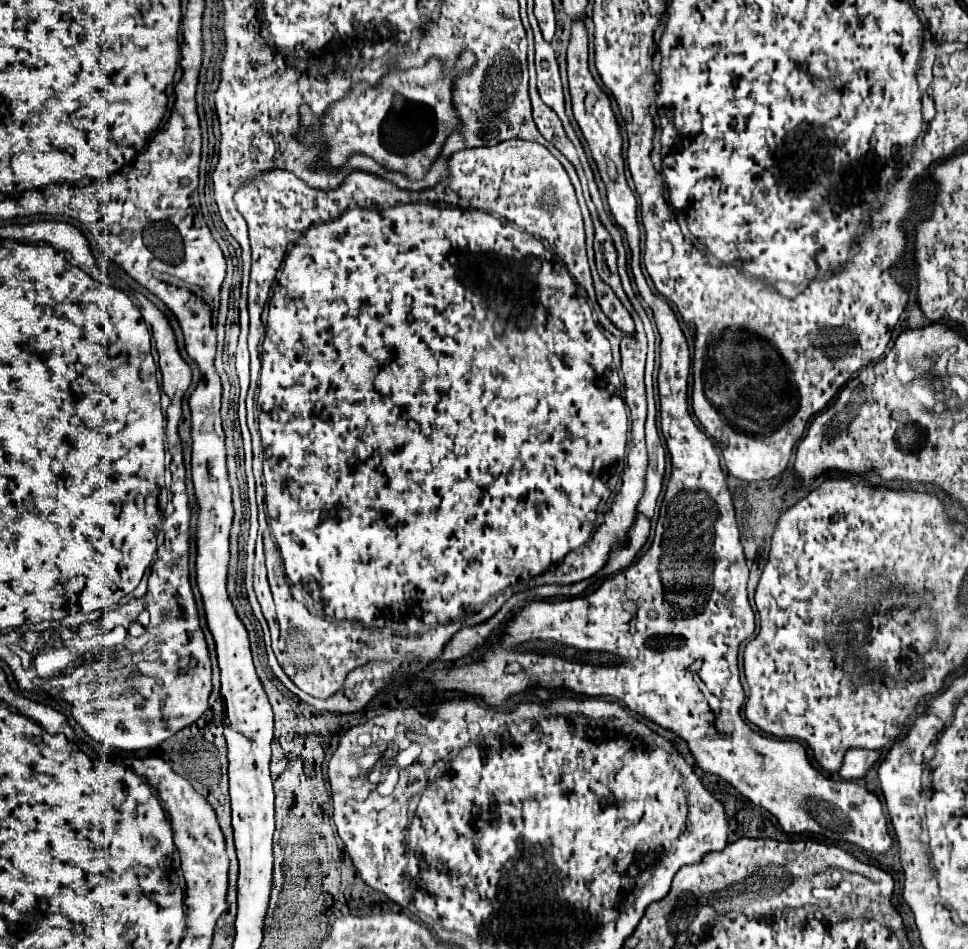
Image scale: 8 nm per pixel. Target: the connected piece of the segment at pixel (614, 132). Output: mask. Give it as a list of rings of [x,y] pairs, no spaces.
[[[575,20],[571,26],[571,40],[567,48],[567,74],[569,74],[569,92],[573,102],[573,116],[591,148],[591,154],[597,162],[599,174],[607,186],[607,202],[611,210],[637,210],[637,200],[625,180],[625,162],[623,162],[623,138],[617,124],[617,118],[611,110],[609,96],[599,88],[587,66],[587,28],[583,20]]]

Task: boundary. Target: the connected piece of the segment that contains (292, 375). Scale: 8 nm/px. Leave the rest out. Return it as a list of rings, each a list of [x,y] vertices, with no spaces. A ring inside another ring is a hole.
[[[505,140],[493,148],[473,148],[453,154],[449,160],[449,172],[451,180],[423,192],[413,192],[411,196],[411,192],[399,190],[397,186],[363,172],[353,172],[339,190],[323,192],[305,186],[305,182],[293,178],[293,174],[285,170],[271,170],[259,174],[253,182],[247,182],[235,194],[237,210],[249,226],[253,252],[249,280],[251,322],[261,322],[263,306],[271,298],[265,336],[257,346],[257,356],[261,360],[257,422],[263,460],[261,468],[255,468],[255,476],[263,484],[263,500],[267,504],[271,534],[277,542],[285,570],[281,574],[281,582],[269,584],[281,626],[281,652],[275,652],[275,656],[293,684],[315,698],[333,696],[333,692],[341,690],[345,674],[365,662],[435,660],[445,642],[463,626],[463,622],[465,626],[475,626],[481,620],[485,622],[485,618],[491,618],[495,610],[503,606],[511,592],[521,592],[529,586],[542,584],[569,584],[593,576],[605,566],[613,548],[611,544],[621,540],[619,536],[623,536],[633,524],[637,502],[643,494],[645,466],[649,462],[645,441],[647,401],[644,383],[647,337],[634,308],[630,314],[635,331],[623,334],[609,322],[597,302],[586,252],[582,213],[565,168],[545,146],[537,142]],[[541,238],[549,242],[549,248],[545,248]],[[620,365],[623,370],[623,398],[629,406],[631,420],[629,438],[628,415],[621,398]],[[626,453],[627,466],[623,460]],[[620,483],[621,488],[617,490],[609,512],[597,526],[597,518],[605,512],[609,498]],[[555,568],[557,580],[545,578],[545,572],[555,572]]]

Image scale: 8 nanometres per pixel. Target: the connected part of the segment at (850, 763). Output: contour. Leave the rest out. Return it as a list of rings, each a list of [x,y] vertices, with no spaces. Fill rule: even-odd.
[[[849,750],[849,754],[845,754],[845,762],[839,770],[839,776],[845,780],[865,778],[877,760],[879,760],[877,750]]]

